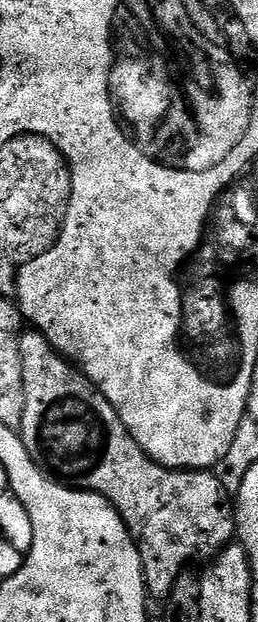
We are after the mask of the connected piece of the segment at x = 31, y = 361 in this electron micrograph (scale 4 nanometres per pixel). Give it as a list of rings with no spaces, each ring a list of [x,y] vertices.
[[[24,330],[19,336],[19,352],[25,393],[21,438],[27,452],[40,464],[48,463],[60,480],[76,488],[93,491],[115,506],[115,512],[123,519],[139,550],[148,596],[152,600],[166,600],[177,577],[190,568],[187,567],[190,563],[198,559],[214,560],[216,554],[236,538],[232,496],[227,494],[221,481],[210,470],[184,471],[162,467],[150,459],[145,449],[137,445],[129,429],[125,429],[117,409],[113,409],[113,405],[87,380],[87,376],[64,359],[40,331]]]

